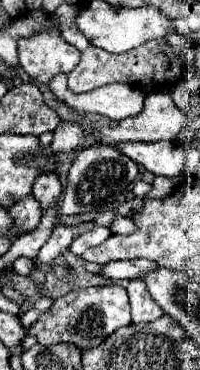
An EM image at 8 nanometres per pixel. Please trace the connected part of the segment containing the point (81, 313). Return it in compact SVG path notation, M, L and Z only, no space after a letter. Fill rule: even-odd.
M107 285L107 287L75 289L55 299L51 307L29 329L29 333L35 335L45 349L63 341L63 343L71 343L77 349L85 351L85 349L101 345L113 331L129 323L131 323L131 313L129 313L127 291L119 285Z

